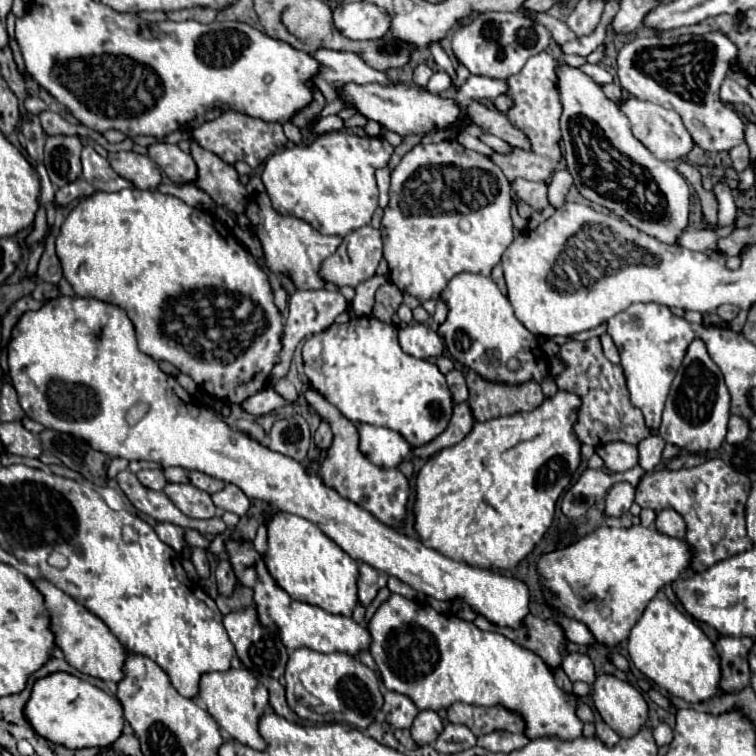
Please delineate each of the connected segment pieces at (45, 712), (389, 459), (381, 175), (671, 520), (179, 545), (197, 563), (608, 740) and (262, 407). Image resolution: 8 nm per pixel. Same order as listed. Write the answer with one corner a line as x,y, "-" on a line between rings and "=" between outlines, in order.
52,672
44,678
38,678
32,686
30,698
24,704
24,716
42,738
66,746
66,748
92,748
92,746
110,746
122,734
122,706
114,696
108,696
100,688
92,686
86,680
80,680
68,672
=
356,424
360,436
360,452
376,466
396,468
404,458
410,456
412,446
394,430
372,426
372,424
=
378,168
376,170
376,182
380,190
380,208
388,204
388,188
390,188
390,168
=
662,510
658,516
656,516
656,522
654,522
656,530
666,534
666,536
672,536
672,538
684,538
686,536
686,524
682,520
682,516
674,510
=
158,522
154,530
156,530
158,538
164,544
172,546
176,552
182,552
182,548
186,546
186,542
184,542
184,530
180,526
174,526
174,524
168,524
168,522
=
194,548
192,550
192,564
198,572
200,578
208,578
210,576
210,566
208,566
208,558
206,558
206,552
202,548
=
596,720
596,736
598,736
606,746
614,746
614,744
620,740
620,736
618,736
608,724
604,724
602,720
=
262,388
260,392
256,392
256,394
252,394
250,398
246,398
246,400
240,404
240,408
242,408
244,412
248,412
248,414
262,416
262,414
274,410
274,408
284,406
284,404
286,404
284,398
278,396
272,388

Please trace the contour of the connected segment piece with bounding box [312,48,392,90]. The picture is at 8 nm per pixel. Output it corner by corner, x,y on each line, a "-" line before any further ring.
322,48
322,50
312,52
312,56
322,64
320,76
336,90
348,82
354,82
354,84
378,82
384,86
392,86
392,80
388,78
386,72
370,68
354,52
336,52
336,50

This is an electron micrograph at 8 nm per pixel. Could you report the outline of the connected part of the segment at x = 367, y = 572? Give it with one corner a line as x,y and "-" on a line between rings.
360,564
360,578
358,578
358,602
362,606
368,606
380,588
386,586
388,574
380,572
368,564

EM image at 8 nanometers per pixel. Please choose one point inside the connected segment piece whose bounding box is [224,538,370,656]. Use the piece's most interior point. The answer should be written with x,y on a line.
299,624

